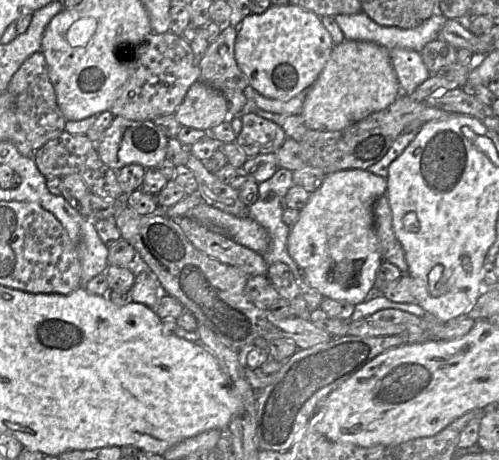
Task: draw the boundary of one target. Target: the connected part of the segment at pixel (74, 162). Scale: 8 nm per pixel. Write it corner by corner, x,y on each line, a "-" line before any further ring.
64,130
59,136
35,150
34,160
45,177
78,174
94,195
106,199
124,198
125,200
125,195
117,180
117,172
103,163
98,155
96,144
85,134
70,134

